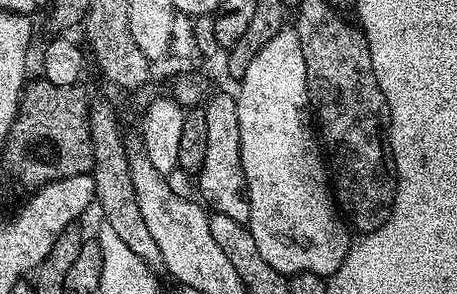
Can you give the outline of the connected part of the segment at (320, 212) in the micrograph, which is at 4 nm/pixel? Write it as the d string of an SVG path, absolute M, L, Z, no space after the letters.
M285 28L272 37L267 42L266 48L262 48L262 52L258 52L258 56L254 56L254 60L250 60L250 68L246 68L246 76L239 78L238 86L240 86L240 90L235 91L235 96L238 104L238 132L242 136L242 172L246 176L248 199L250 200L250 220L246 225L248 231L254 236L254 244L258 244L258 252L262 252L266 264L270 264L270 268L274 268L279 274L291 276L302 272L310 272L311 274L330 276L340 267L342 260L346 260L346 256L350 253L350 237L348 238L350 230L337 207L330 185L330 175L326 169L325 159L322 157L322 147L314 133L314 122L310 117L308 104L306 60L302 60L302 40L298 40L296 29Z

